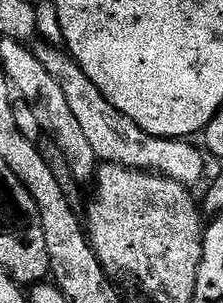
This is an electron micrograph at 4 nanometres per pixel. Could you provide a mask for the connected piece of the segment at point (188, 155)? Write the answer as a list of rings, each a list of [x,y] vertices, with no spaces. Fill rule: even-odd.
[[[45,42],[38,45],[35,51],[39,62],[43,62],[47,74],[51,74],[55,82],[59,82],[67,103],[71,105],[71,111],[83,129],[83,135],[91,142],[91,150],[95,150],[98,161],[144,172],[157,172],[186,186],[194,186],[193,184],[199,183],[204,178],[207,156],[198,145],[197,149],[193,142],[185,138],[147,134],[147,130],[135,126],[135,122],[127,118],[127,114],[115,110],[115,106],[111,106],[107,98],[103,98],[99,86],[95,86],[91,78],[87,78],[87,74],[74,62],[68,51]]]

